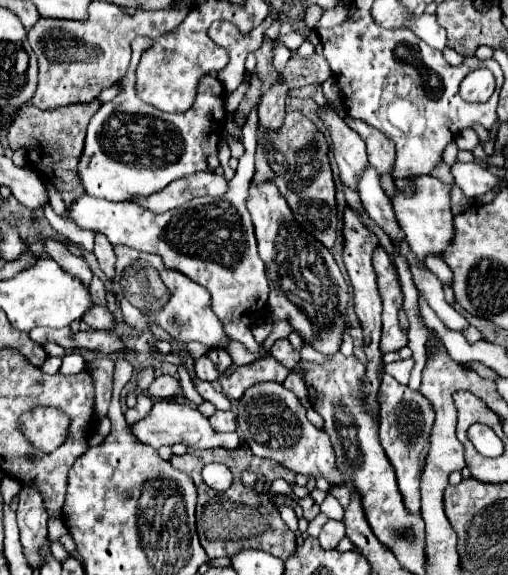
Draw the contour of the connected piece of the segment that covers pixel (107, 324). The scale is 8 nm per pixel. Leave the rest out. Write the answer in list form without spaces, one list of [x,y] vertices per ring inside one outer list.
[[[95,305],[91,311],[87,311],[87,317],[83,317],[83,321],[91,329],[107,329],[107,331],[117,329],[117,321],[115,321],[113,313],[101,305]]]

